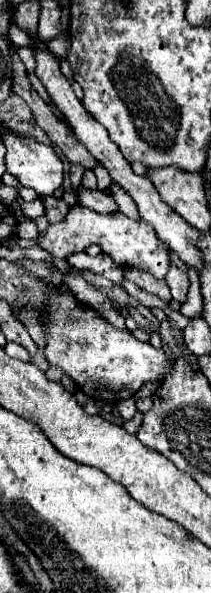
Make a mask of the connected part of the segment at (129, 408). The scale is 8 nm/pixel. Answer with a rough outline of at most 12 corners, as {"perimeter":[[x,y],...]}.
{"perimeter":[[134,397],[120,401],[118,413],[124,419],[132,419],[136,413]]}

